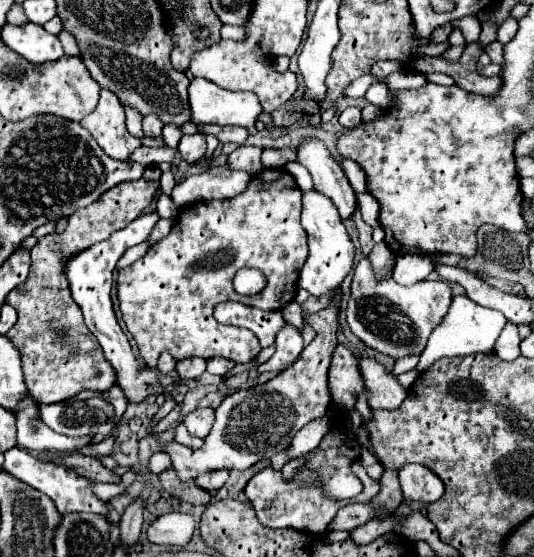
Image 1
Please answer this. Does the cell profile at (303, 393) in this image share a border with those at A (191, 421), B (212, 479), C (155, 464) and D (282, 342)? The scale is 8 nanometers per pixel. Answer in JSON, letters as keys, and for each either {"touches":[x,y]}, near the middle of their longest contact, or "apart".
{"A":{"touches":[212,426]},"B":{"touches":[213,469]},"C":{"touches":[169,457]},"D":{"touches":[294,360]}}

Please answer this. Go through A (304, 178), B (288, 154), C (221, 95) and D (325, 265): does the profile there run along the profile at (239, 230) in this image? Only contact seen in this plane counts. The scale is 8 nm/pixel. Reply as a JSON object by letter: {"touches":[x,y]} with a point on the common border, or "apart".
{"A":{"touches":[293,179]},"B":{"touches":[274,167]},"C":"apart","D":{"touches":[306,235]}}

